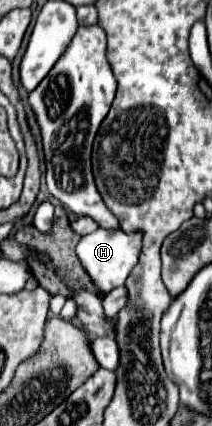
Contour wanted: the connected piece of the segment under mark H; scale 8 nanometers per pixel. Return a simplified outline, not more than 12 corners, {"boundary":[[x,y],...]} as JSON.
{"boundary":[[96,229],[78,259],[100,295],[122,287],[140,233]]}

